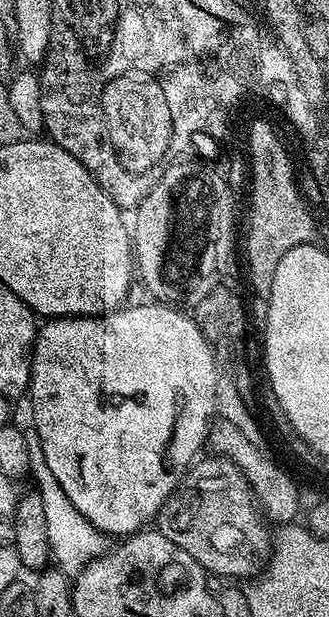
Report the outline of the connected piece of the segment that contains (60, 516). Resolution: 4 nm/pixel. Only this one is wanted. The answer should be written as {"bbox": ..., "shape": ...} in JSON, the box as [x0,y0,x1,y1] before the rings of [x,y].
{"bbox":[21,423,107,577],"shape":[[[27,423],[21,427],[21,431],[27,452],[29,473],[35,479],[34,486],[39,491],[43,502],[47,541],[52,562],[65,575],[76,577],[90,561],[106,554],[107,537],[102,531],[95,529],[95,525],[91,525],[91,521],[87,521],[87,517],[83,517],[83,513],[79,513],[79,509],[75,509],[75,505],[71,505],[71,501],[65,496],[63,489],[59,489],[59,481],[55,481],[55,473],[51,473],[46,458],[43,457],[37,427],[32,423]]]}

